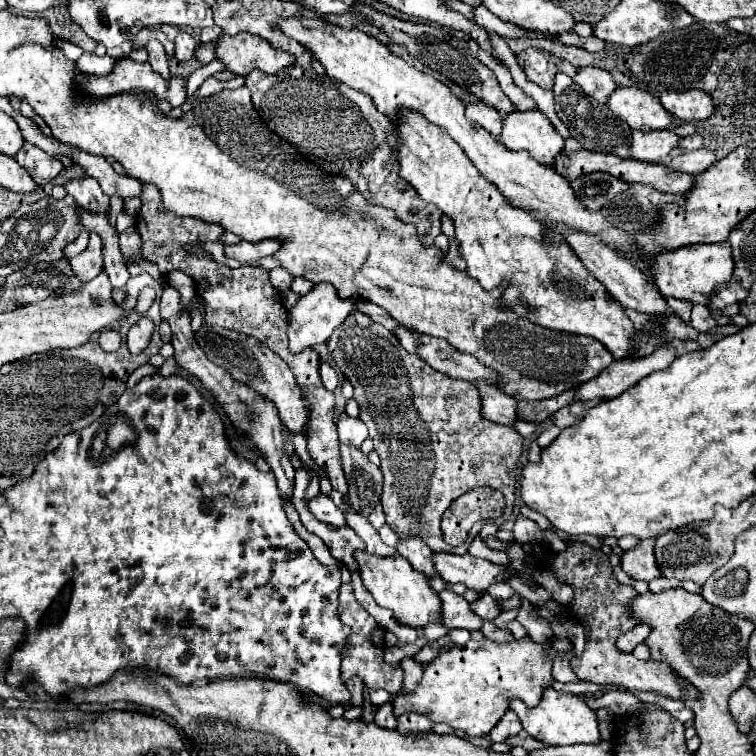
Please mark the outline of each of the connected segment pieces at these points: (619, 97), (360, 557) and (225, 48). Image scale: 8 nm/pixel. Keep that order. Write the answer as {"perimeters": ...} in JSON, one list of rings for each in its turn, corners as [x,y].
{"perimeters":[[[[617,87],[611,93],[607,105],[619,119],[627,121],[631,129],[645,133],[667,129],[673,121],[673,117],[663,109],[655,95],[645,93],[637,87]]],[[[355,551],[355,559],[361,567],[361,579],[367,591],[373,595],[375,603],[379,607],[391,609],[395,617],[403,625],[413,625],[417,629],[423,629],[429,621],[437,619],[443,615],[443,605],[439,595],[431,589],[429,579],[415,571],[411,563],[405,557],[393,555],[393,557],[379,557],[379,555],[369,555],[367,551]]],[[[251,33],[221,35],[215,51],[231,73],[243,77],[253,69],[263,69],[263,73],[279,73],[295,61],[291,53],[271,47],[269,41]]]]}

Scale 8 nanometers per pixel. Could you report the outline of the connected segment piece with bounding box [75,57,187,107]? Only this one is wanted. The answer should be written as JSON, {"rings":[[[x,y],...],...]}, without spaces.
{"rings":[[[119,59],[113,65],[113,71],[109,75],[91,75],[91,73],[81,73],[75,75],[75,91],[83,89],[83,97],[87,99],[103,99],[103,97],[113,97],[119,93],[149,93],[153,95],[157,101],[165,99],[169,101],[173,107],[181,107],[185,103],[185,79],[179,77],[171,77],[171,81],[165,81],[159,73],[155,73],[151,69],[149,63],[135,63],[133,59]]]}

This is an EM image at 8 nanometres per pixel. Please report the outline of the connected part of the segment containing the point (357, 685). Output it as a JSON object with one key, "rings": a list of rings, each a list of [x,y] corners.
{"rings":[[[351,677],[347,683],[347,689],[351,691],[351,703],[353,705],[361,705],[363,703],[363,689],[365,689],[365,685],[363,685],[363,681],[359,681],[359,677]]]}

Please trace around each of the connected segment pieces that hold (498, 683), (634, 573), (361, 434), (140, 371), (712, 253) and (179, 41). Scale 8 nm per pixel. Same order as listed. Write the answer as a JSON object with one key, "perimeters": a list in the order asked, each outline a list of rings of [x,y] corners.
{"perimeters":[[[[529,635],[507,643],[491,643],[489,639],[467,641],[441,653],[433,659],[419,685],[411,695],[399,695],[393,701],[395,715],[415,711],[427,715],[431,721],[443,721],[469,737],[489,733],[507,711],[507,701],[521,699],[525,705],[535,707],[541,701],[543,689],[551,687],[553,659],[559,651],[553,647],[555,637],[535,643]]],[[[643,539],[637,547],[625,551],[621,555],[623,571],[633,579],[643,579],[643,581],[651,581],[659,577],[661,573],[655,563],[653,547],[655,547],[655,539]]],[[[341,415],[337,421],[337,431],[339,431],[339,441],[345,445],[355,445],[357,449],[363,445],[367,439],[367,427],[361,419],[353,419],[349,415]]],[[[145,364],[139,367],[129,376],[126,387],[134,387],[143,377],[154,374],[156,370],[157,369],[150,364]]],[[[729,241],[723,243],[703,243],[703,245],[685,245],[679,249],[663,251],[655,259],[655,283],[663,297],[677,297],[691,301],[693,305],[705,305],[711,313],[719,313],[711,309],[711,293],[717,285],[725,285],[735,269],[733,253]]],[[[181,31],[181,33],[177,35],[177,39],[175,39],[175,47],[177,47],[177,49],[175,49],[177,61],[179,61],[179,63],[185,63],[185,61],[189,61],[189,59],[195,57],[197,41],[195,41],[195,37],[193,37],[191,33]]]]}

